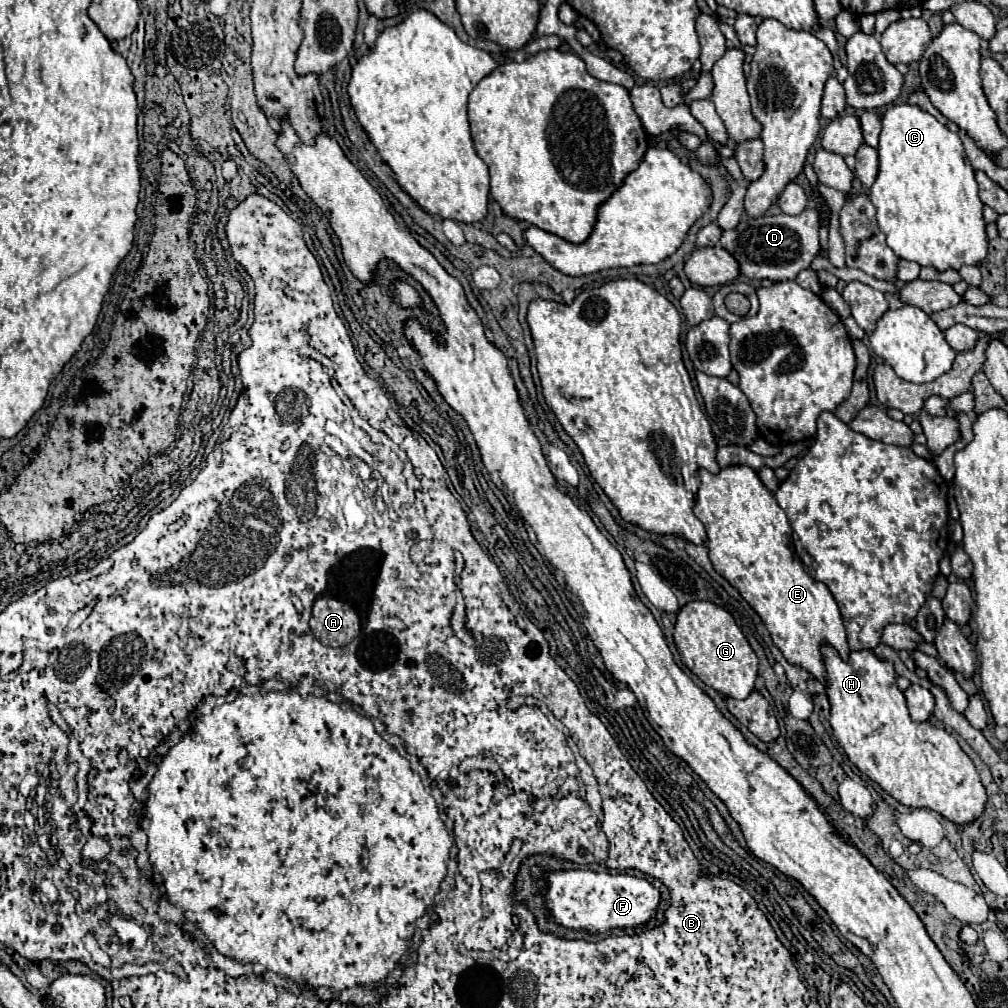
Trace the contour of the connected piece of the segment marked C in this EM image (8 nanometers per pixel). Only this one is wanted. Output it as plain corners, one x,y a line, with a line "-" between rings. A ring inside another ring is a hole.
894,105
882,115
882,133
878,145
878,177
870,187
870,201
878,209
880,231
886,233
888,247
908,261
916,261
922,267
932,265
940,271
960,269
962,265
980,265
988,253
986,223
982,219
984,203
978,197
978,183
974,169
964,153
958,133
952,133
944,123
932,117
918,105

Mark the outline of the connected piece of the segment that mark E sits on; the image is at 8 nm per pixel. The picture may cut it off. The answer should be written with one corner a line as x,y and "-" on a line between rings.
728,465
722,467
718,473
710,473
706,469
698,469
700,489
696,493
694,501
694,515
702,521
706,529
706,541
708,557
724,579
732,587
740,591
740,595
748,601
748,605
760,615
766,629
772,635
774,645
782,651
782,655
794,663
812,673
818,681
824,683
824,661
820,653
820,645
828,643
834,645
834,649
840,653
842,659
848,659
848,641
846,641
846,629
842,625
842,617
838,611
838,605
828,591
828,587
816,579
812,579
802,561
794,553
792,545
792,529
786,519
786,513
776,503
774,495
762,485
758,473
750,469
748,465

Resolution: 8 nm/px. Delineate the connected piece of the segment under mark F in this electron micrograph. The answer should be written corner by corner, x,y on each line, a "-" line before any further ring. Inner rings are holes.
534,867
532,877
544,877
548,881
546,905
552,919
570,929
586,929
590,933
608,931
614,927
640,927
650,921
660,903
660,893
648,881
632,875
610,875
596,871
556,871
544,873

